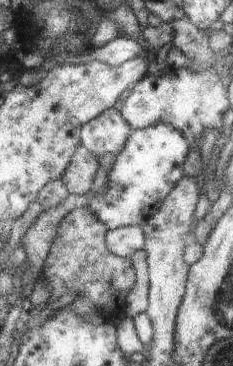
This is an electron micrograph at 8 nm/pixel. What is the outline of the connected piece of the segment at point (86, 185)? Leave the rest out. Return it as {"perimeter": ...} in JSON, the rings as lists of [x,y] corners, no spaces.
{"perimeter":[[[83,145],[78,148],[74,162],[70,164],[63,180],[71,193],[87,195],[95,186],[99,170],[99,156]]]}

